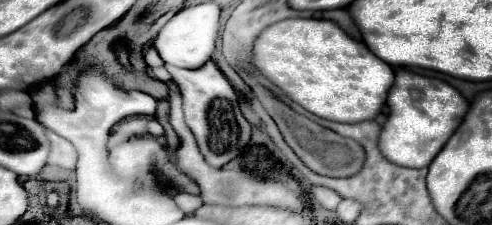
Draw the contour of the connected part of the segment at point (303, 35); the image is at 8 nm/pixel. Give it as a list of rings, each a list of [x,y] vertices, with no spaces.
[[[287,18],[275,22],[257,36],[251,56],[253,66],[283,94],[307,112],[333,122],[373,120],[395,80],[389,64],[373,56],[367,46],[351,40],[331,20]]]

